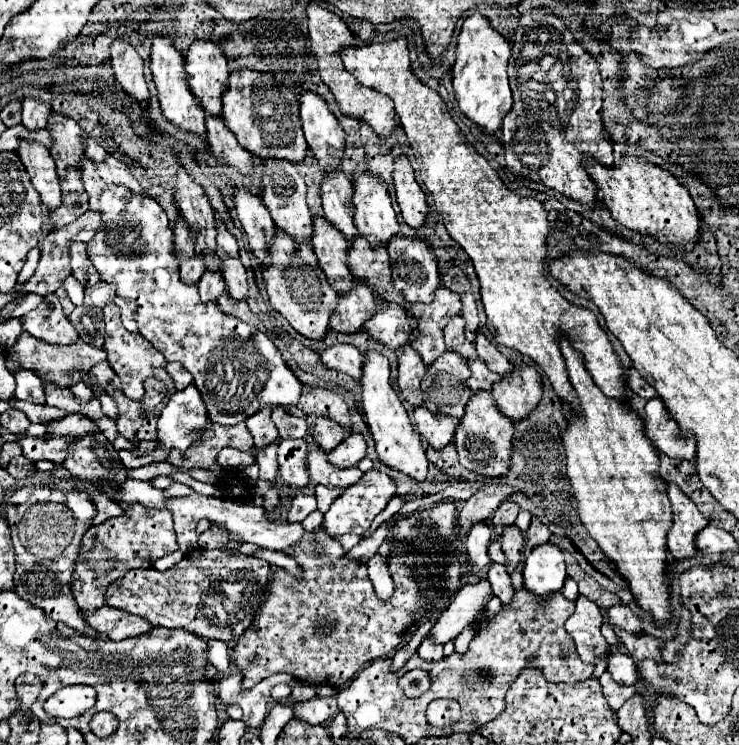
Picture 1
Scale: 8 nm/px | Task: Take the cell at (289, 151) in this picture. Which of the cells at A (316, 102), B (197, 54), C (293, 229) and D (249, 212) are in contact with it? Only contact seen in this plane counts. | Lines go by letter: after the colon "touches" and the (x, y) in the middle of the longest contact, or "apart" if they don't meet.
A: touches (300, 122)
B: touches (223, 92)
C: touches (279, 157)
D: apart

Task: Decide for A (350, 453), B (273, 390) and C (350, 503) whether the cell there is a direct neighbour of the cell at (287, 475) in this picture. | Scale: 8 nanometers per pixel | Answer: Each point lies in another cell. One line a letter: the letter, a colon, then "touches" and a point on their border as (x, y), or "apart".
A: apart
B: apart
C: apart

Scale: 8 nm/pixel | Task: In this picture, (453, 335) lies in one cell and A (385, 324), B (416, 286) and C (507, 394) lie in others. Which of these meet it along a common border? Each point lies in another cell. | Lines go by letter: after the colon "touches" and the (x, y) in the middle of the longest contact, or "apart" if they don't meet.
A: apart
B: apart
C: apart

